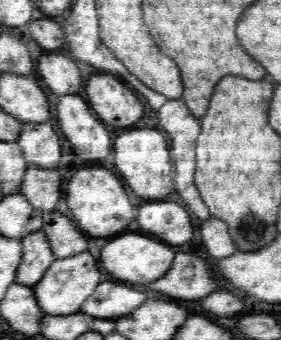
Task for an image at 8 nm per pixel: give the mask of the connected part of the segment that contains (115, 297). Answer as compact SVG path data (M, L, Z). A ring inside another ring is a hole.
M106 279L99 283L91 297L86 299L86 305L81 307L81 311L100 319L116 319L132 314L146 299L148 297L144 291L126 285L114 285L110 279Z

